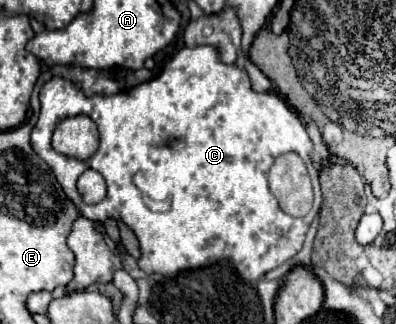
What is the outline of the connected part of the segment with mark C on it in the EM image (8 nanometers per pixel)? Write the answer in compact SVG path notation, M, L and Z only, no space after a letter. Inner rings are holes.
M212 46L182 48L164 66L162 74L114 96L88 98L76 84L64 78L52 78L40 90L40 104L40 118L32 130L34 152L50 166L68 198L80 208L86 218L104 222L108 216L112 216L124 220L134 230L142 250L138 264L146 272L172 276L182 270L202 268L218 260L226 260L238 270L242 278L246 278L248 282L256 282L266 272L278 268L300 252L308 230L306 223L316 217L322 204L318 170L314 168L310 158L312 142L298 116L276 94L254 92L248 74L234 64L220 64L220 56ZM78 114L86 114L88 118L92 118L100 130L100 148L88 162L66 158L50 146L54 128L64 118ZM286 152L296 152L302 160L308 160L308 172L314 192L313 207L308 219L284 214L278 208L276 198L268 190L268 170L274 160ZM88 166L100 172L108 186L106 200L98 204L86 204L76 190L76 180L84 170L88 170ZM144 196L150 196L152 200L170 198L172 208L168 212L152 212L142 202Z

